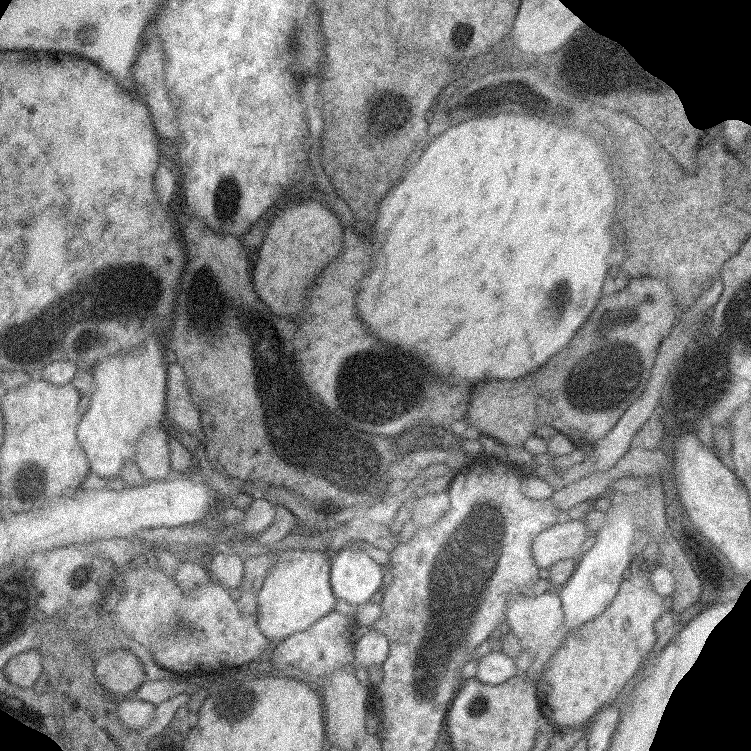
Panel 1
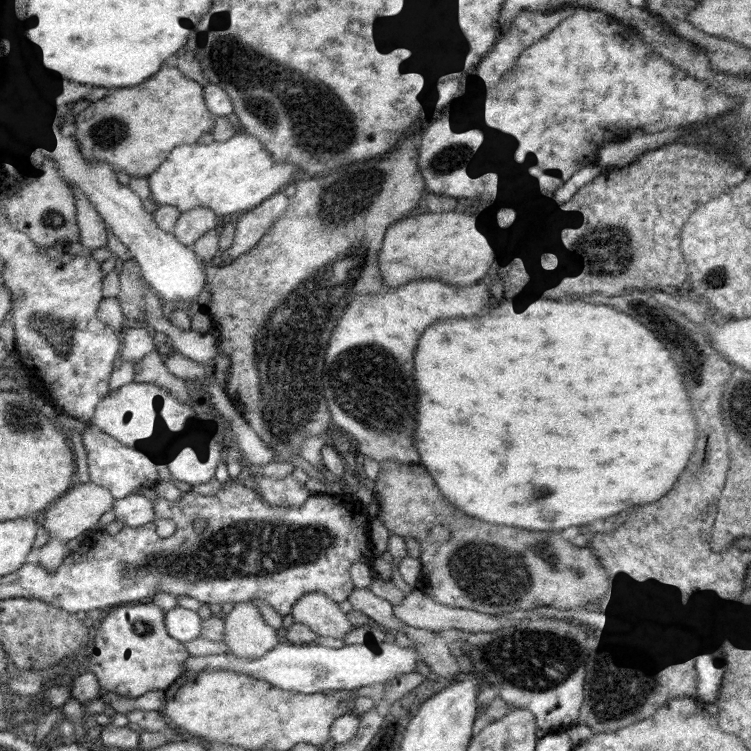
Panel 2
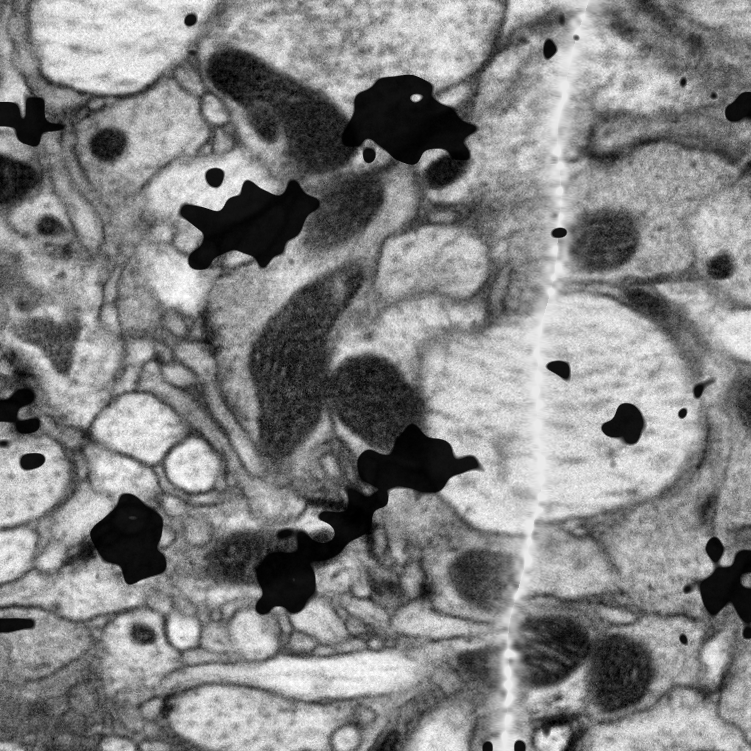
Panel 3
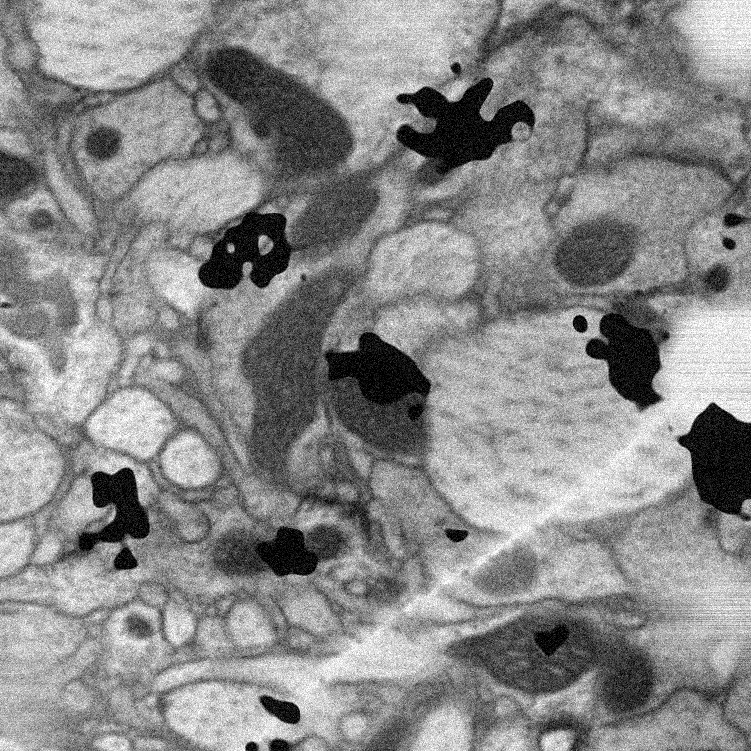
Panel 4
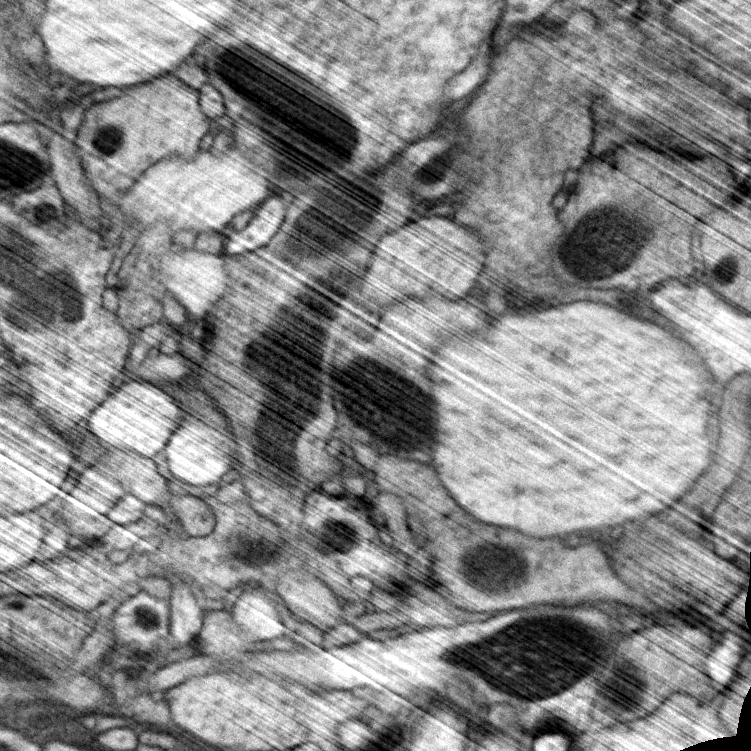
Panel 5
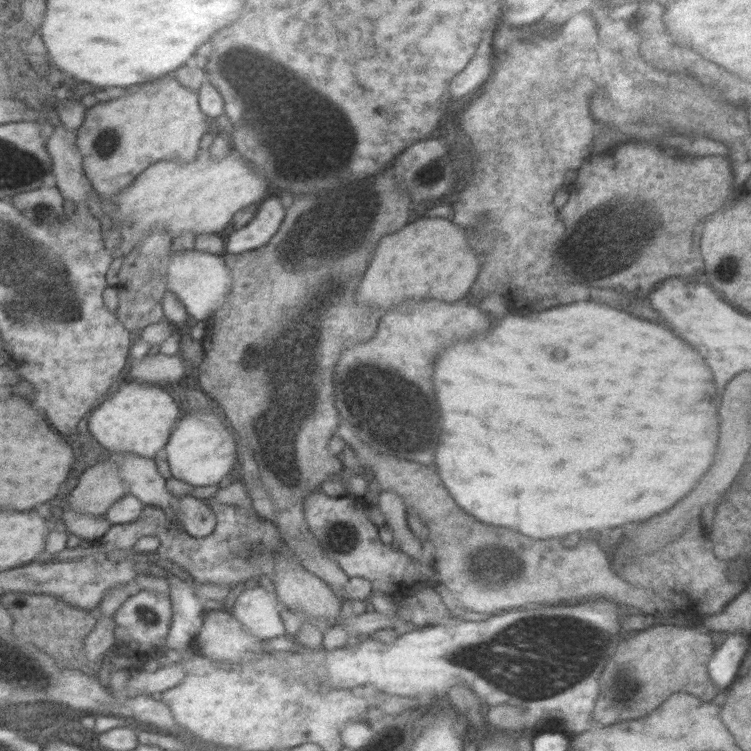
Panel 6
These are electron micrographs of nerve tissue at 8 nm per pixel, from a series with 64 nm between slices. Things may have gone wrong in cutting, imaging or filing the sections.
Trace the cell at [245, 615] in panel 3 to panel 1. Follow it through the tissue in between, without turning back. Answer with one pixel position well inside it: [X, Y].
[540, 624]

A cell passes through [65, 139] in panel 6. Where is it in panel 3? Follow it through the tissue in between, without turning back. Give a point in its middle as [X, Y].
[85, 222]

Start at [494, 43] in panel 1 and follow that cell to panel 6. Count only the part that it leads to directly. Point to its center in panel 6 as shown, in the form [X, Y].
[734, 244]

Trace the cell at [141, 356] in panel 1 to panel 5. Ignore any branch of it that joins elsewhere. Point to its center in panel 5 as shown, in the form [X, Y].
[201, 195]

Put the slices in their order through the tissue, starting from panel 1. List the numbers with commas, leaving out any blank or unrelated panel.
1, 2, 3, 4, 5, 6

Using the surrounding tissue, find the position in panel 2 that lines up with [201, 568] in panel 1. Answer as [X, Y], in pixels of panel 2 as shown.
[121, 321]

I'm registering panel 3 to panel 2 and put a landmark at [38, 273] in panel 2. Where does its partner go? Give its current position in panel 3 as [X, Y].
[37, 282]

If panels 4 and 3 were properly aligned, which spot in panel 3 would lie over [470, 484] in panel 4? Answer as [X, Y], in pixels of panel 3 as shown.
[475, 488]

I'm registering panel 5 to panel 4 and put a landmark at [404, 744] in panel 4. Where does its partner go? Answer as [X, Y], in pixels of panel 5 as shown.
[398, 749]

